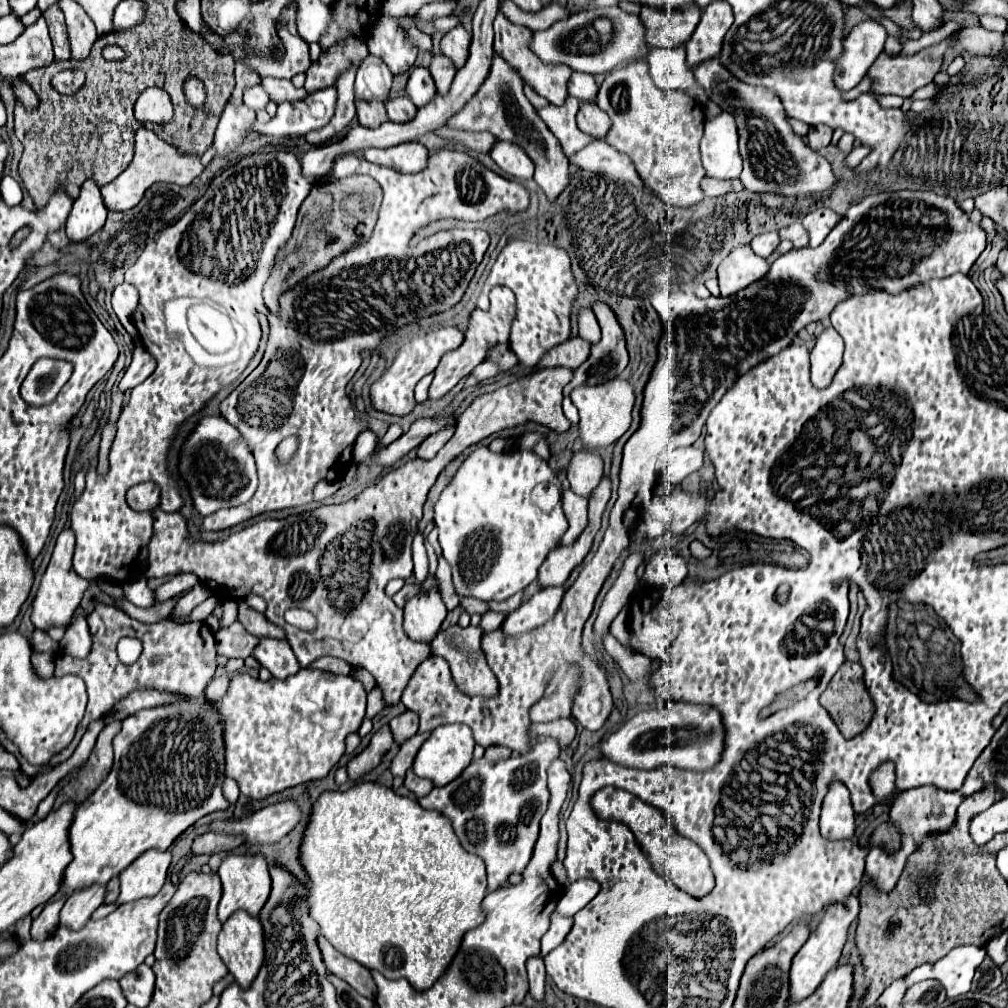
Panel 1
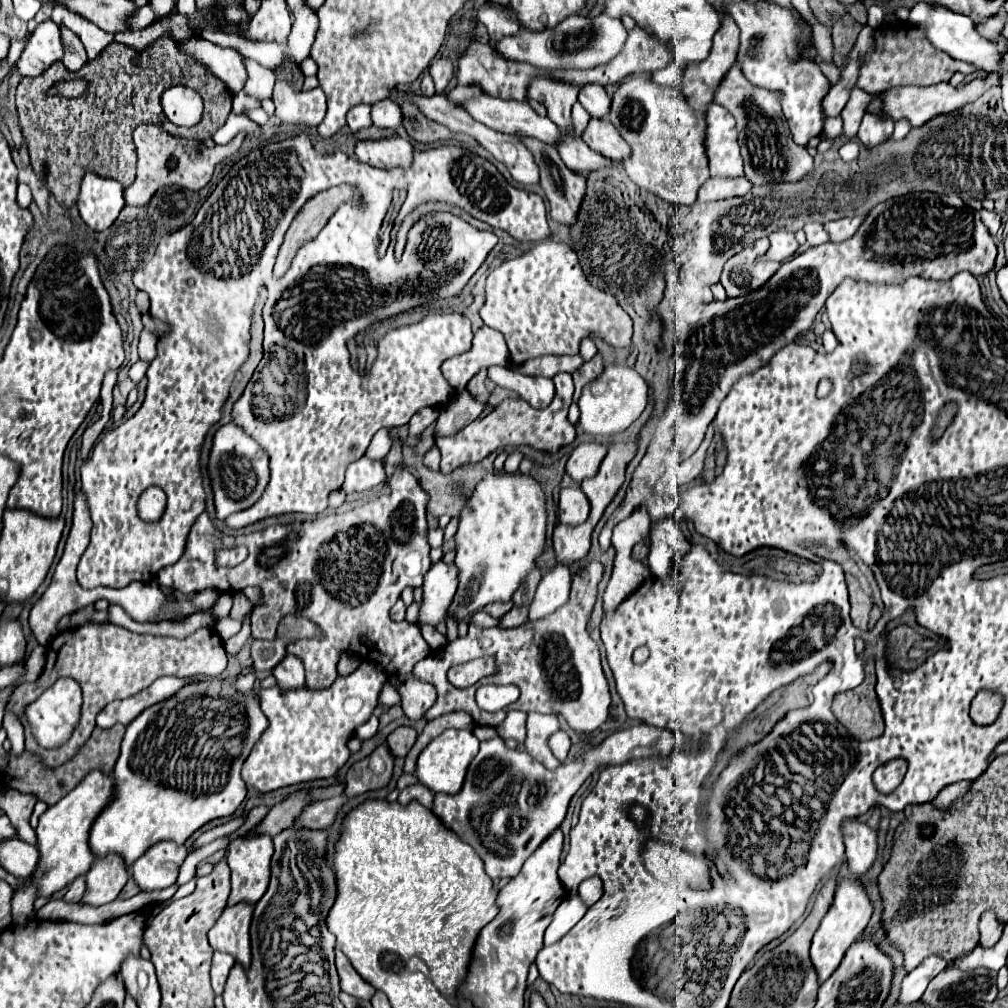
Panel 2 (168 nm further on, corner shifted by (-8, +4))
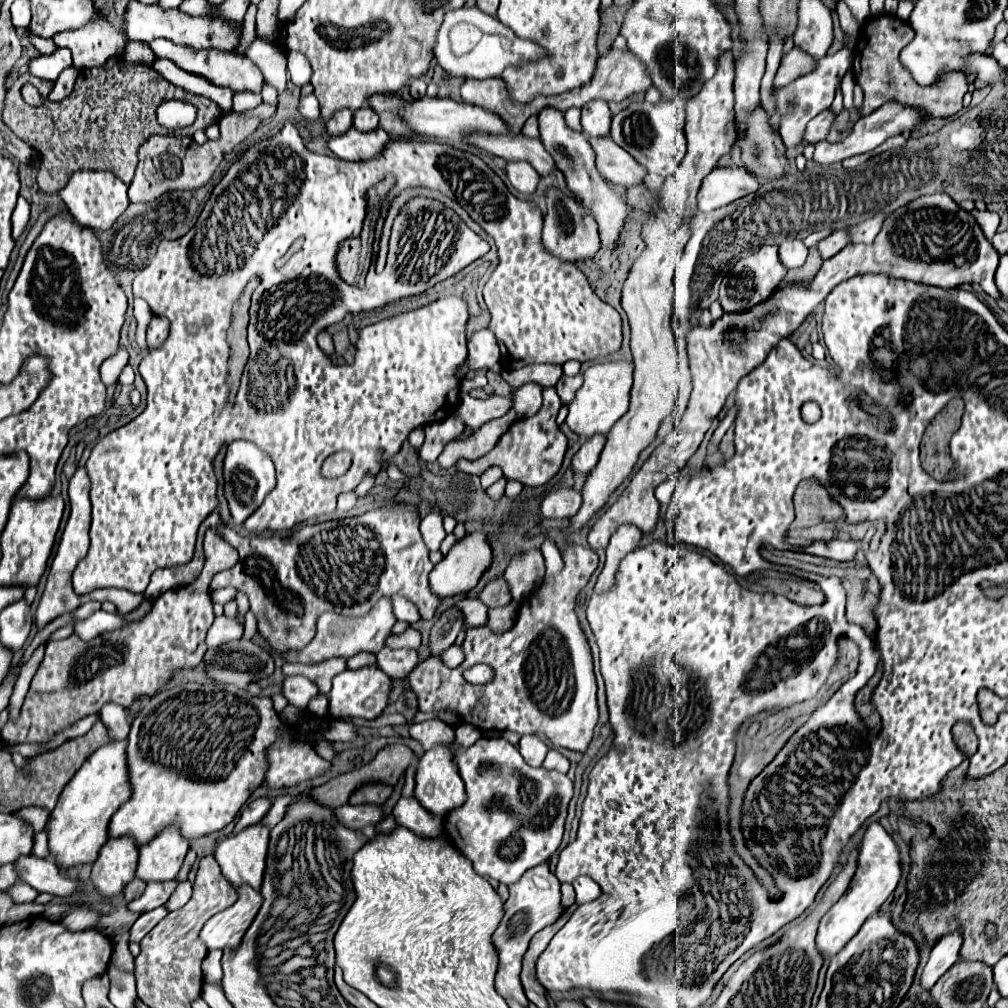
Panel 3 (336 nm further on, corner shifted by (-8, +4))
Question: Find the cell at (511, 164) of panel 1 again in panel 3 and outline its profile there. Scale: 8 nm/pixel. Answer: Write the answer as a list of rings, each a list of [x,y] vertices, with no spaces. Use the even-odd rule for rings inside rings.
[[[512,161],[506,163],[506,173],[510,183],[520,191],[520,193],[534,193],[536,185],[538,185],[538,171],[534,171],[534,167],[530,167],[528,161]]]

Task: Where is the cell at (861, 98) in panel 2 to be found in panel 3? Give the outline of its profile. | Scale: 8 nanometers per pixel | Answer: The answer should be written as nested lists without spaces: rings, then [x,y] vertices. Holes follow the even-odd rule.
[[[796,45],[782,57],[782,63],[780,63],[780,69],[774,77],[774,87],[784,87],[788,83],[792,83],[796,77],[816,69],[818,65],[818,59],[812,57],[810,53],[806,53],[804,49],[798,49]]]

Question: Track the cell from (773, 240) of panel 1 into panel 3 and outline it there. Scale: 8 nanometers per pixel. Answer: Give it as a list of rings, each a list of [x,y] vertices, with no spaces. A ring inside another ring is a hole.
[[[784,239],[780,243],[780,261],[786,269],[792,269],[792,267],[800,267],[804,265],[806,261],[806,255],[808,255],[808,249],[804,247],[804,243],[800,239]]]

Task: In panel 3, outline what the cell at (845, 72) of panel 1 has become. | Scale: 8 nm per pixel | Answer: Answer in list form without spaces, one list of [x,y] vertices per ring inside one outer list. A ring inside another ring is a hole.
[[[824,109],[822,113],[818,113],[806,127],[806,141],[808,143],[818,143],[818,141],[826,139],[834,119],[836,119],[836,115],[834,115],[832,109]]]

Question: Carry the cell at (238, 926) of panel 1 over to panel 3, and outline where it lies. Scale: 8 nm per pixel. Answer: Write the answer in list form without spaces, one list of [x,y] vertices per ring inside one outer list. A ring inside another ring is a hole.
[[[242,887],[242,891],[238,891],[238,901],[232,907],[216,913],[206,921],[204,929],[200,931],[200,939],[208,949],[236,949],[242,941],[242,935],[246,933],[246,927],[250,927],[254,921],[260,905],[262,895],[252,887]]]

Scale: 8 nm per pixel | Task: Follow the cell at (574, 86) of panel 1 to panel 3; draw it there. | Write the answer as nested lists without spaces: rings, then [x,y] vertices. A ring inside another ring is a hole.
[[[594,99],[582,107],[582,131],[590,137],[608,135],[612,113],[604,99]]]

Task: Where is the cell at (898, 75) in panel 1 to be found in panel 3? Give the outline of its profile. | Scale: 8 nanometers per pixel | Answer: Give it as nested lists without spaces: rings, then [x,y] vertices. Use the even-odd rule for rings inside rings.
[[[878,15],[870,17],[864,23],[864,29],[858,37],[856,49],[854,49],[854,61],[852,61],[852,73],[856,83],[864,91],[864,103],[862,103],[862,115],[868,115],[870,111],[878,109],[886,99],[898,99],[900,103],[914,105],[914,107],[924,107],[932,117],[948,117],[954,115],[962,109],[962,97],[968,91],[966,77],[962,71],[950,71],[950,75],[938,77],[932,85],[922,87],[914,83],[912,75],[902,67],[898,61],[898,53],[902,47],[906,47],[914,39],[914,29],[910,27],[908,21],[902,21],[894,15]]]

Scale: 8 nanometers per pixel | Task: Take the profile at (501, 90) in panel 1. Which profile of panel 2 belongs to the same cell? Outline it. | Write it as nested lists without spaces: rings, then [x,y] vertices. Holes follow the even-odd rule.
[[[524,137],[522,143],[530,149],[530,153],[532,153],[534,159],[536,159],[536,165],[540,167],[540,187],[542,187],[544,195],[548,197],[548,201],[550,201],[550,215],[552,215],[552,219],[554,219],[556,223],[560,223],[560,225],[566,225],[566,227],[574,225],[574,223],[578,221],[576,217],[578,217],[582,199],[584,199],[584,195],[586,195],[586,181],[584,181],[584,177],[580,177],[578,173],[570,171],[570,169],[562,163],[562,159],[558,157],[556,147],[548,145],[548,143],[542,143],[542,141],[538,141],[538,139],[530,139],[530,137]]]

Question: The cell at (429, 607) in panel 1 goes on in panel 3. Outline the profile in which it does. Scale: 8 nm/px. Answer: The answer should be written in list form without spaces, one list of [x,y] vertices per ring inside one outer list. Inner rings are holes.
[[[478,531],[470,533],[464,539],[456,541],[450,553],[440,563],[434,565],[434,569],[430,571],[430,591],[438,597],[454,597],[460,593],[462,595],[470,593],[478,585],[482,573],[486,571],[486,567],[490,567],[490,563],[492,563],[492,549],[486,541],[486,535]]]

